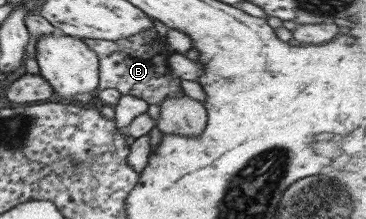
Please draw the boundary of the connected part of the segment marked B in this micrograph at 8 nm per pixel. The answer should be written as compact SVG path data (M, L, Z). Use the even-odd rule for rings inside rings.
M146 28L138 34L129 38L120 38L110 41L106 39L82 38L82 41L96 51L100 59L99 86L97 91L102 89L118 89L121 94L142 97L150 106L158 106L166 99L176 99L185 95L180 78L172 75L172 68L168 59L173 54L168 47L167 40L162 40L154 44L154 39L158 39L156 28Z

